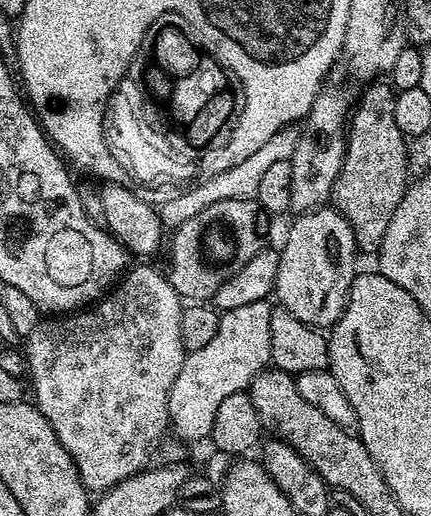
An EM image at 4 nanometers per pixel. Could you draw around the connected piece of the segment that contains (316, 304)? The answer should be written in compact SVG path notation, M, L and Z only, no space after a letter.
M333 207L315 209L312 213L304 213L293 218L294 226L286 233L286 242L280 245L278 258L280 267L276 271L276 283L273 296L278 297L277 304L281 308L292 311L296 319L315 327L330 327L342 314L346 305L346 297L356 276L354 257L359 256L358 244L354 242L352 227Z

